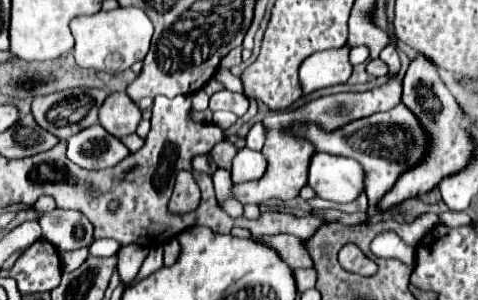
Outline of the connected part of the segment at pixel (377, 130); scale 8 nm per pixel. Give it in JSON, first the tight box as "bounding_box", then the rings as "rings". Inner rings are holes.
{"bounding_box":[292,102,430,220],"rings":[[[402,102],[398,106],[394,106],[394,110],[390,110],[390,112],[372,114],[368,118],[350,122],[348,126],[334,130],[334,132],[324,132],[316,124],[306,124],[306,126],[296,124],[292,130],[296,134],[302,134],[308,140],[312,140],[320,152],[354,158],[364,166],[366,196],[368,196],[366,218],[368,220],[382,212],[378,208],[380,198],[384,198],[384,194],[390,190],[390,186],[394,186],[394,180],[398,180],[398,174],[414,168],[426,156],[426,150],[430,146],[430,138],[428,138],[426,130],[422,130],[422,126],[418,126],[418,120],[414,118],[412,110],[408,110]]]}

